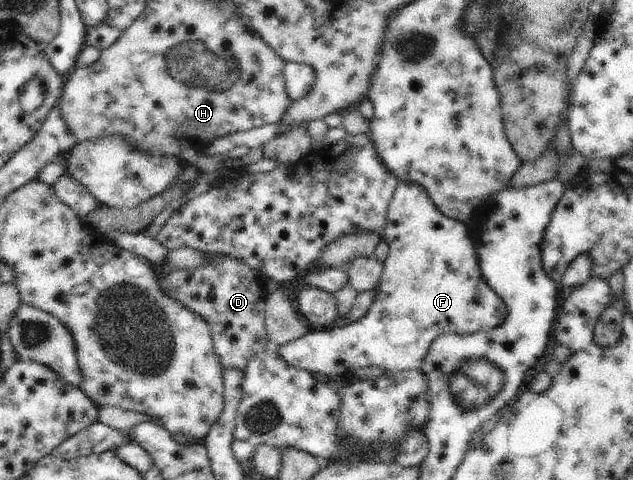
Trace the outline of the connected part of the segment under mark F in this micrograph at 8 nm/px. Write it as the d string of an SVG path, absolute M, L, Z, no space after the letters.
M400 182L388 208L386 227L380 236L389 247L384 267L376 286L376 297L369 312L355 322L336 323L326 329L312 328L305 336L279 347L279 356L291 366L320 372L327 377L352 378L353 370L379 366L398 373L420 369L428 348L442 334L468 335L490 331L506 319L506 304L487 286L480 269L475 243L466 223L446 217L431 200L424 186L416 182Z

